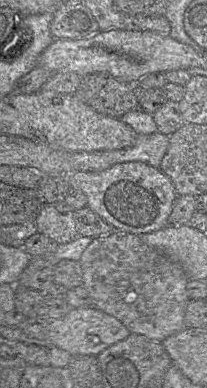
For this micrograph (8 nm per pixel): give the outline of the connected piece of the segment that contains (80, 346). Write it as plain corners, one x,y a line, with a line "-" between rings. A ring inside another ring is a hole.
95,307
73,308
60,319
50,319
46,327
46,338
72,356
97,356
109,346
126,339
130,333
118,319

